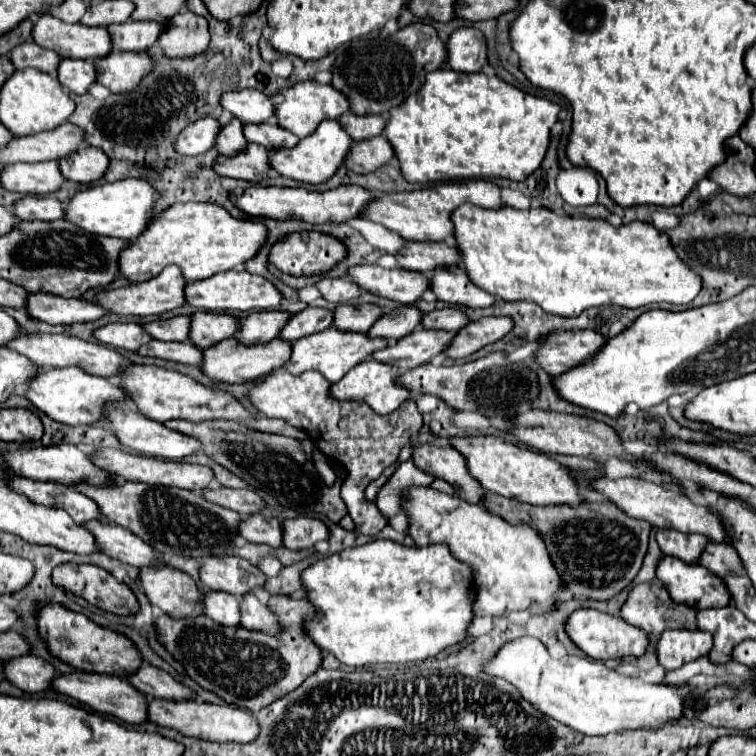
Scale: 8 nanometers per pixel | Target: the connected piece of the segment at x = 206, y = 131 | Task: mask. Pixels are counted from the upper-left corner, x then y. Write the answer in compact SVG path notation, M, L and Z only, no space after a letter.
M201 118L201 120L189 124L183 130L183 134L179 134L179 138L175 142L175 150L179 150L179 154L183 154L183 156L203 154L215 146L215 138L221 128L223 128L223 124L219 120Z

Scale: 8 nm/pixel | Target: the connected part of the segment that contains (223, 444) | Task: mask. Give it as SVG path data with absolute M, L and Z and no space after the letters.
M169 420L167 428L183 432L203 444L203 452L217 464L231 470L235 476L249 482L253 488L263 490L279 500L289 510L297 514L325 514L329 520L339 522L345 514L345 502L339 496L341 482L335 486L325 486L323 478L317 474L313 462L299 450L297 438L287 438L281 434L267 434L259 430L251 430L239 422L231 420L207 420L207 422L185 422L185 420Z

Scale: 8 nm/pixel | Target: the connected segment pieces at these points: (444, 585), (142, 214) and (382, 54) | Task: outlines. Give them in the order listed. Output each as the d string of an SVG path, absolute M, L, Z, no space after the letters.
M373 540L315 562L301 580L319 612L307 622L307 634L347 666L425 660L469 636L475 602L473 570L453 558L443 544L407 548L393 540Z
M125 178L123 182L95 184L87 190L77 192L65 210L65 218L91 234L115 236L133 242L153 220L155 200L157 192L153 190L153 186L147 186L147 182L143 182L141 178Z
M417 22L385 36L357 38L337 50L333 82L351 98L353 114L387 114L425 84L425 74L447 66L447 44L429 24Z

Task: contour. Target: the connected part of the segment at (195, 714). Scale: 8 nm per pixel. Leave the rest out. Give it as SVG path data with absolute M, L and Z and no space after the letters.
M147 698L149 702L149 722L157 722L161 726L173 728L183 736L207 740L207 742L237 742L237 744L251 744L259 738L261 726L257 718L249 712L235 708L235 706L215 706L199 700L185 700L185 702L167 702L159 698Z

